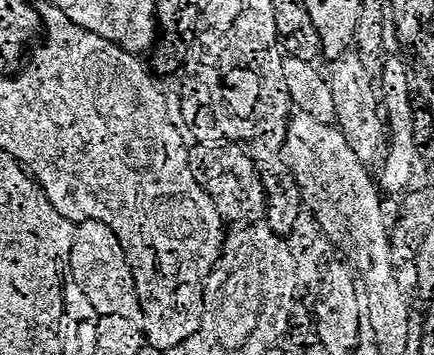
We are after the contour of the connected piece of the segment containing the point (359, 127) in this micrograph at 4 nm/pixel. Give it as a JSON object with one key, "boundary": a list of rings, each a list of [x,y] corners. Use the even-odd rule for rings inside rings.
{"boundary":[[[351,50],[346,53],[344,56],[339,56],[337,60],[333,61],[332,68],[334,68],[334,73],[329,73],[328,79],[330,81],[330,89],[332,90],[332,102],[336,102],[336,110],[334,111],[334,120],[336,121],[336,127],[342,131],[344,134],[344,138],[348,142],[348,146],[352,146],[352,150],[356,154],[356,158],[360,158],[360,162],[367,166],[375,166],[374,164],[378,164],[378,166],[385,165],[387,160],[387,149],[388,149],[388,128],[384,123],[384,112],[380,107],[380,100],[378,104],[378,96],[374,93],[374,86],[376,86],[376,80],[370,76],[370,69],[368,67],[367,61],[365,59],[362,60],[356,54],[357,51]]]}

